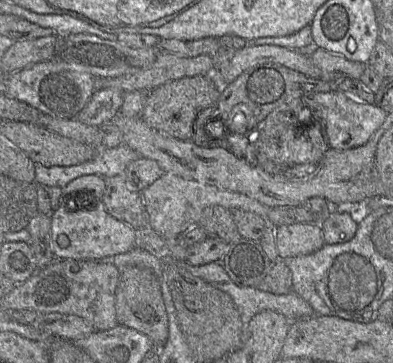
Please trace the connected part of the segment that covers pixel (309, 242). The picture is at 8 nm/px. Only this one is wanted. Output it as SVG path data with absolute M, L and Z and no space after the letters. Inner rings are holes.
M291 223L275 228L275 245L280 259L315 253L324 245L319 223Z

